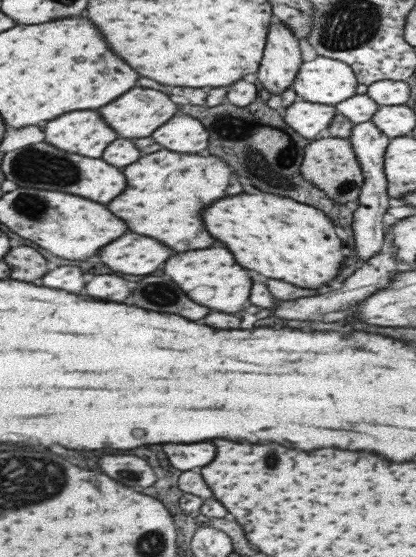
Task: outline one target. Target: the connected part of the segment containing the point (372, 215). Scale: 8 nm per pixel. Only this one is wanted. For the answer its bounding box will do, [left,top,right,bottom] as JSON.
[348,121,389,266]

